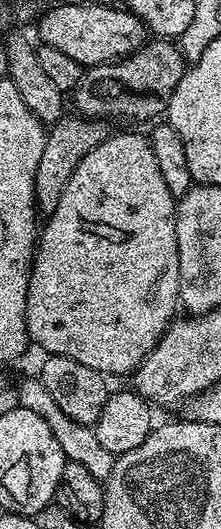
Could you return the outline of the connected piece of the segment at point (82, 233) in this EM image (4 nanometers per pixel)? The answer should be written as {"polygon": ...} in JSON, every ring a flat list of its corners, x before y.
{"polygon":[[123,131,120,135,115,133,108,134,105,141,101,141,101,145,97,145,89,153,85,153,85,157,81,157,81,165,77,165,77,169,73,169,73,177,69,177,69,181,65,185,65,193,61,193,61,201,57,201,57,209,53,209,53,213,46,216,45,222,42,224,41,230,37,235,37,246,33,256,33,262,29,268,27,277,27,333,32,344,35,343,39,347,44,347,47,355,60,355,61,357,73,357,73,361,81,361,81,365,89,365,89,369,94,371,102,371,104,376,111,375,127,375,130,376,136,367,141,366,145,361,145,357,157,345,157,341,161,341,161,337,167,332,167,328,171,326,176,318,177,312,180,310,179,302,179,258,177,257,177,229,175,228,175,205,177,197,169,189,169,185,165,185,165,177,161,177,161,168,157,165,157,157,153,157,153,149,151,148,151,140,146,134,138,135,135,131]]}

